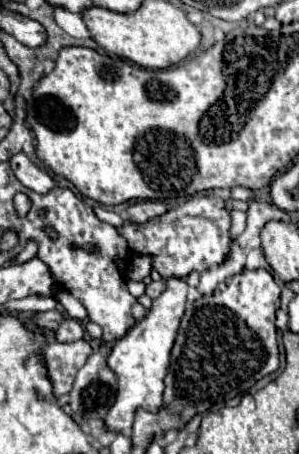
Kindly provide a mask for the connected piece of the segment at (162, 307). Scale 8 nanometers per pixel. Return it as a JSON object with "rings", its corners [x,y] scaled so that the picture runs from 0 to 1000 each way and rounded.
{"rings":[[[565,612],[559,639],[532,656],[518,656],[498,692],[472,709],[458,709],[405,749],[385,753],[385,762],[358,789],[358,806],[391,828],[391,877],[351,916],[351,943],[365,952],[438,965],[438,938],[445,938],[458,899],[485,899],[498,907],[538,903],[545,833],[559,828],[572,767],[579,767],[585,740],[592,740],[599,709],[619,687],[625,639],[632,639],[632,626],[619,617]]]}

